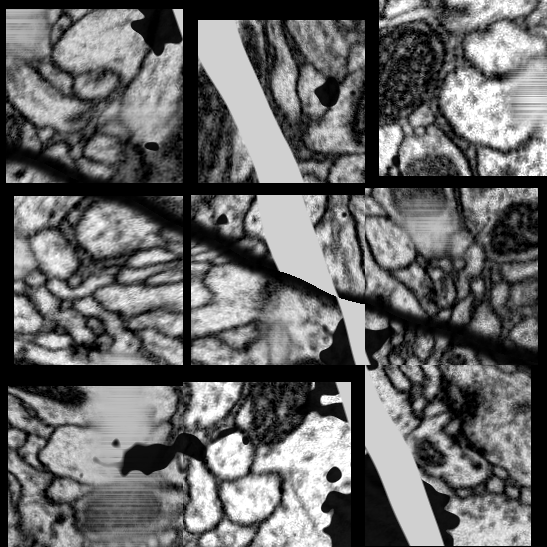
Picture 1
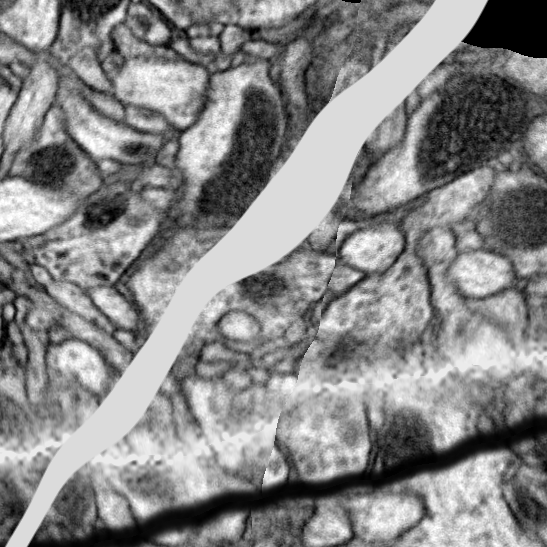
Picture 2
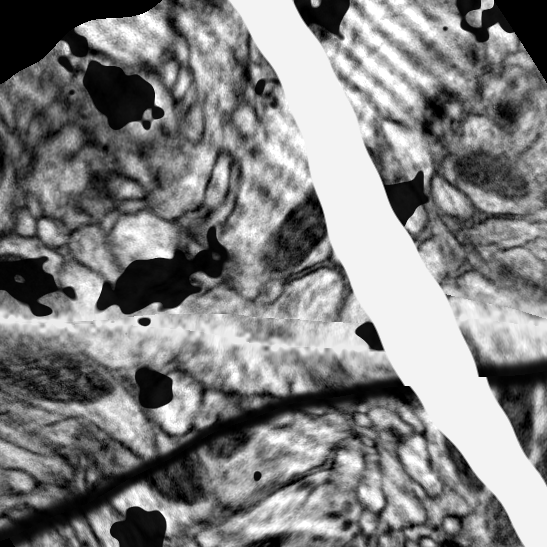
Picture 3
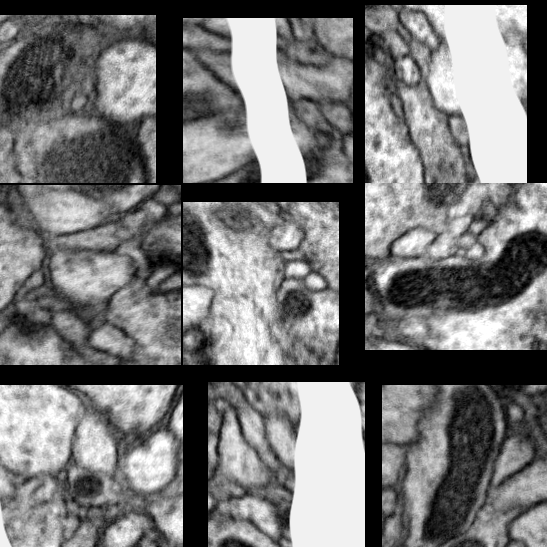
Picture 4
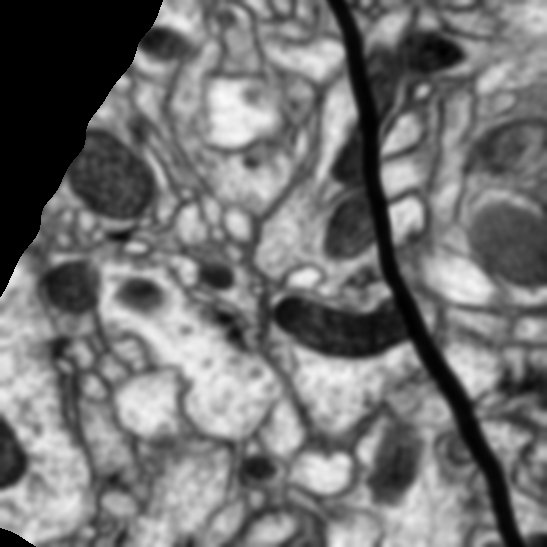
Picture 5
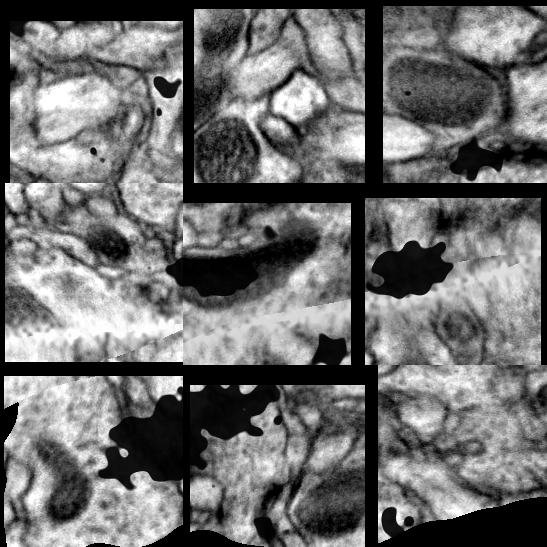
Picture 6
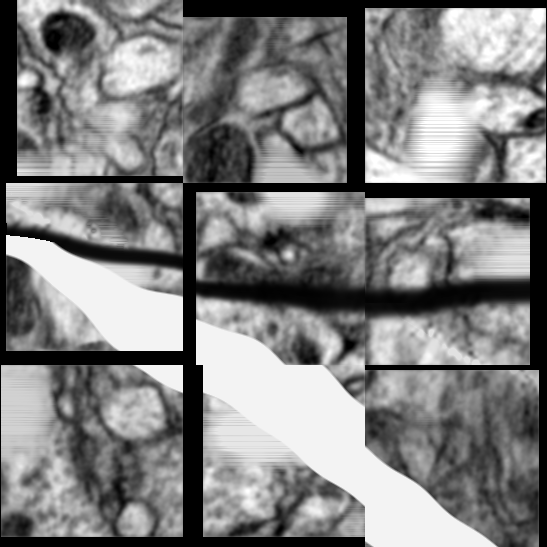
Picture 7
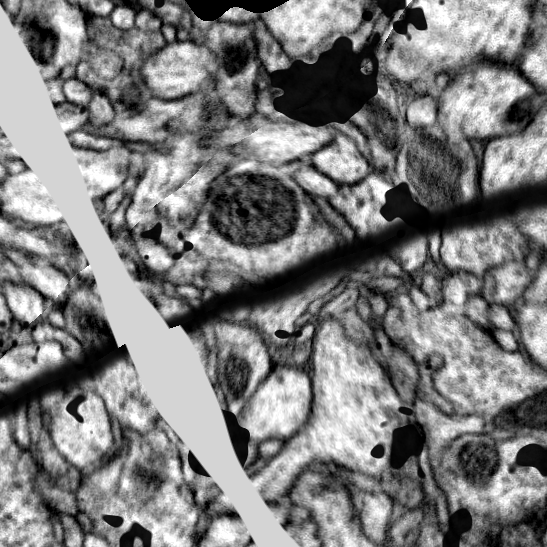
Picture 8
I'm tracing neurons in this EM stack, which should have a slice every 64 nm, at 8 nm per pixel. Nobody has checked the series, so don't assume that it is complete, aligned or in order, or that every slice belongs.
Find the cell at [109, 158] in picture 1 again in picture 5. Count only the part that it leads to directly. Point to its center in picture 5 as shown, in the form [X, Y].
[295, 90]

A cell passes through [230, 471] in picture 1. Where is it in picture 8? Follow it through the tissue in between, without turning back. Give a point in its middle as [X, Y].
[279, 404]

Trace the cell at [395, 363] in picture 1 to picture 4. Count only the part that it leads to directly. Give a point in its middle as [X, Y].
[69, 324]

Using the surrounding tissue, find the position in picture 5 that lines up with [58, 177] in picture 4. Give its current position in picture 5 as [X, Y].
[491, 237]

